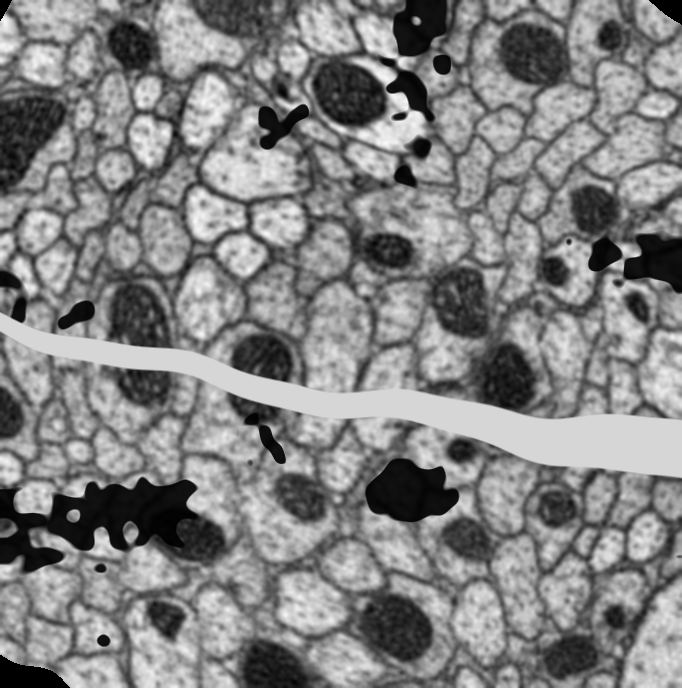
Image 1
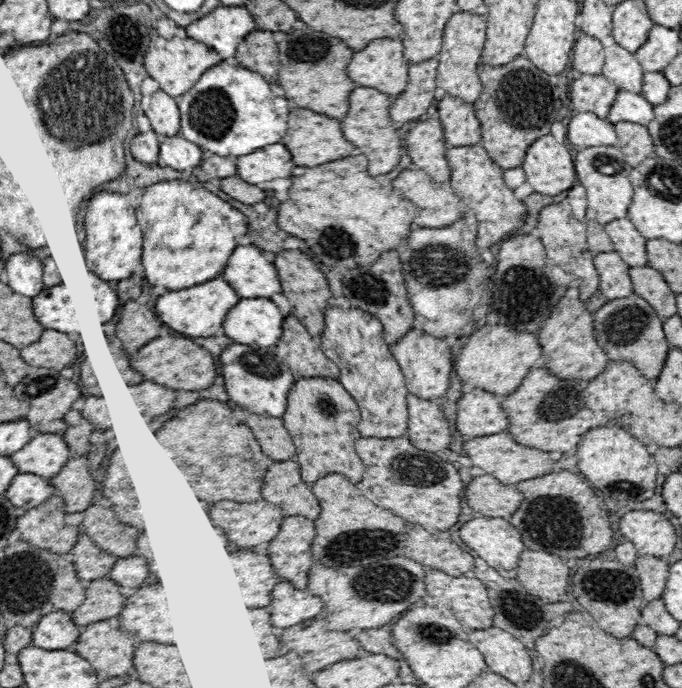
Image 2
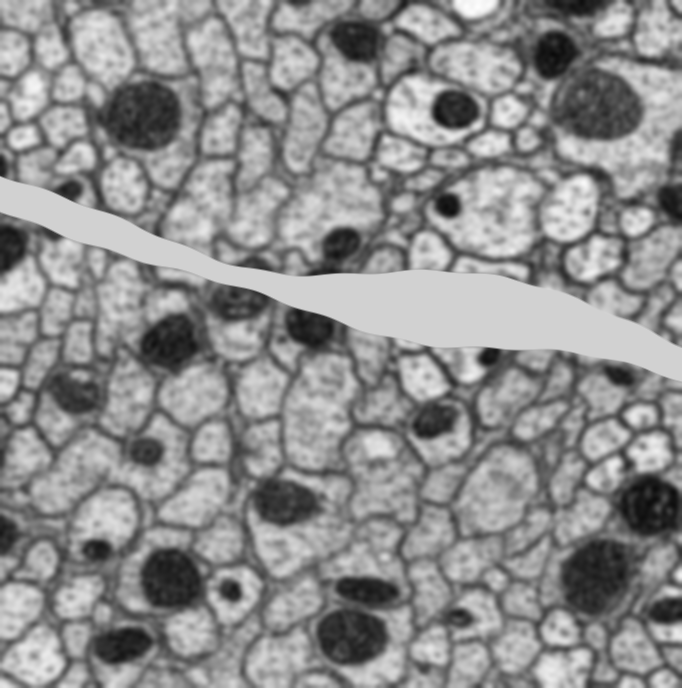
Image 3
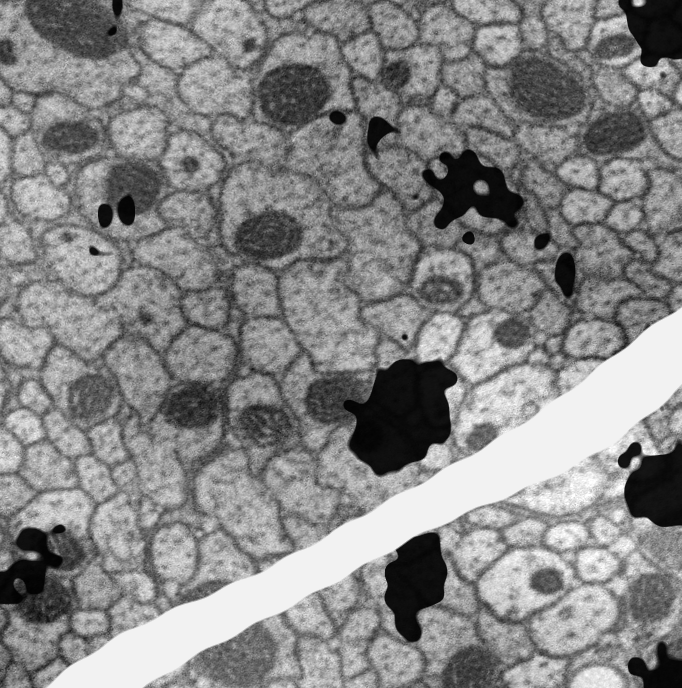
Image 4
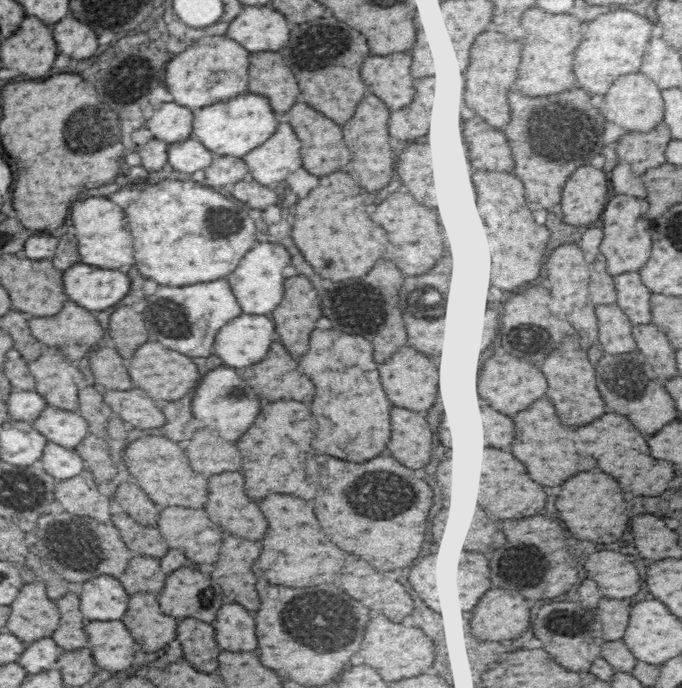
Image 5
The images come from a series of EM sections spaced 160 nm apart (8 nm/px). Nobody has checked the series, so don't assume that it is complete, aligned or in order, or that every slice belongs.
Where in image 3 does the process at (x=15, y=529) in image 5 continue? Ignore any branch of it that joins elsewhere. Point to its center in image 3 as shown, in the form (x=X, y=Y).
(x=657, y=563)

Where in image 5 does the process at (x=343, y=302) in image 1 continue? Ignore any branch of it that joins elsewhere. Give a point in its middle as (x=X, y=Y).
(x=353, y=410)

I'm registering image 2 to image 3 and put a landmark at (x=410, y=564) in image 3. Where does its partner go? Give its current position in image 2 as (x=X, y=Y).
(x=314, y=523)

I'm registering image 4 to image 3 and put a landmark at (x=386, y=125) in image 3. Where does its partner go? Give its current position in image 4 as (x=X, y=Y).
(x=474, y=579)

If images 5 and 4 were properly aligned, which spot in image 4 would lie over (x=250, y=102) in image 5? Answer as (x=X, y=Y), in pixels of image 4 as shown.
(x=518, y=605)

